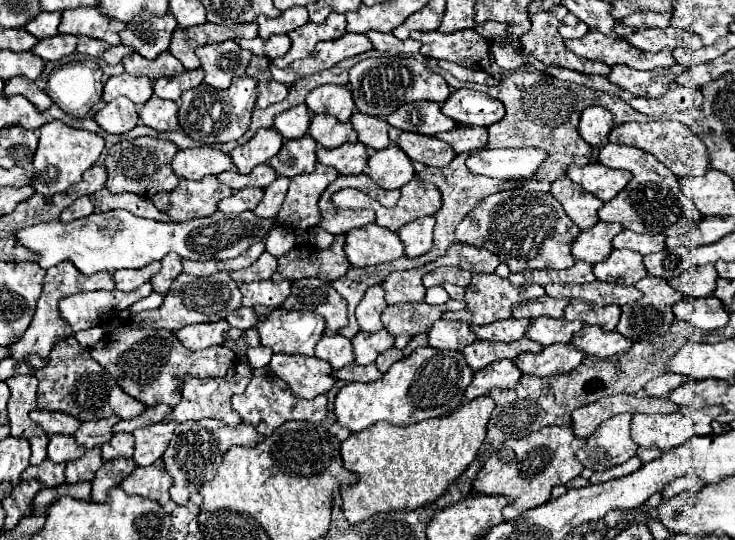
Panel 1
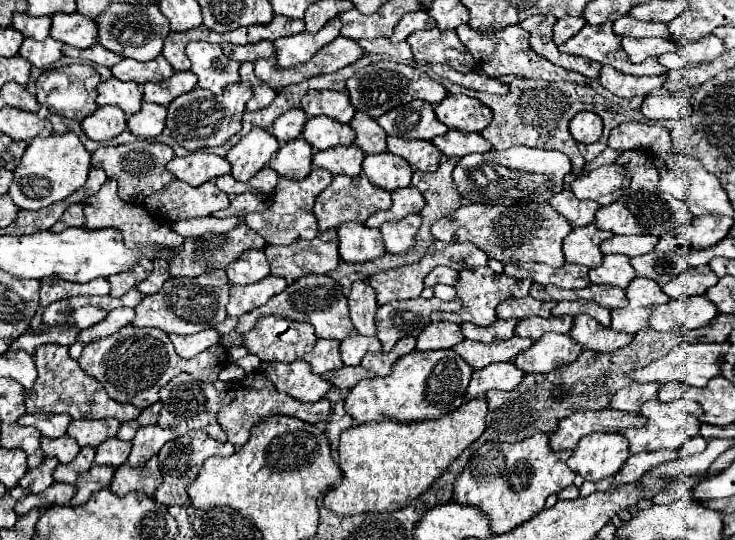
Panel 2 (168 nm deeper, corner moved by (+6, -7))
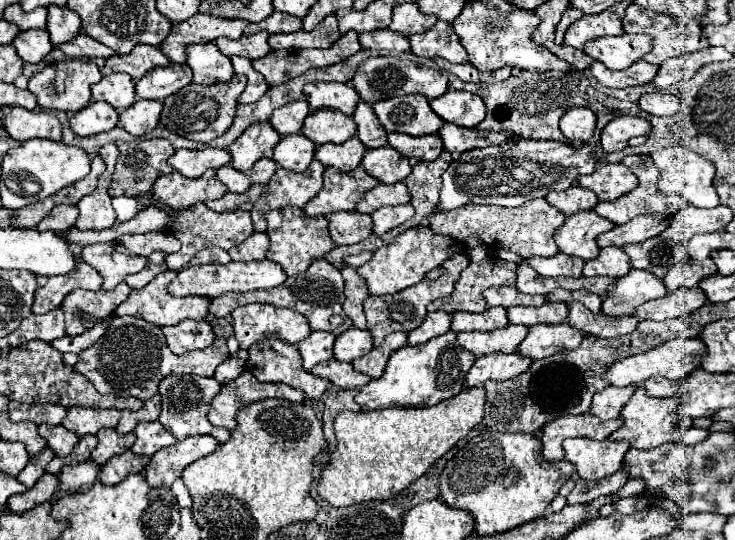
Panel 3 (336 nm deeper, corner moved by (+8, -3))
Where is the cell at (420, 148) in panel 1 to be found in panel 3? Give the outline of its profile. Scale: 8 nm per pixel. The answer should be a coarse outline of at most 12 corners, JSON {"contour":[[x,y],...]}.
{"contour":[[388,134],[388,144],[418,160],[436,160],[442,152],[438,134]]}

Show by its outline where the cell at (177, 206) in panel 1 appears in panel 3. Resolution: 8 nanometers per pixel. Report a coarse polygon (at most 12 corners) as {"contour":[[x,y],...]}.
{"contour":[[208,170],[196,180],[160,176],[152,194],[182,210],[222,198],[226,186]]}

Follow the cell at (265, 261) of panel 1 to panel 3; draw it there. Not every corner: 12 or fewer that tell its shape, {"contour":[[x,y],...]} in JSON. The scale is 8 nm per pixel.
{"contour":[[254,232],[240,246],[228,250],[232,260],[264,260],[268,234]]}

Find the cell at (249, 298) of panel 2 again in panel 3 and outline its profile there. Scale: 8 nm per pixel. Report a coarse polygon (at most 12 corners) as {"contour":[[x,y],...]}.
{"contour":[[278,262],[202,264],[178,272],[172,296],[218,297],[280,286]]}

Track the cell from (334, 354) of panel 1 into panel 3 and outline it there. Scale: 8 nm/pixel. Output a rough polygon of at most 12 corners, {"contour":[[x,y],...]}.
{"contour":[[312,332],[298,342],[304,370],[330,360],[336,336]]}

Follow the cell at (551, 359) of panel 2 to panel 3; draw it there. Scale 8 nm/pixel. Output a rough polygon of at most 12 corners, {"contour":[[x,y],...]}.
{"contour":[[568,322],[532,326],[518,346],[540,360],[582,342]]}

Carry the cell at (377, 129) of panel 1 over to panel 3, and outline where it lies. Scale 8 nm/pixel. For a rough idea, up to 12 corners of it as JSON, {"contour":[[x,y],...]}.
{"contour":[[358,102],[354,122],[366,148],[386,146],[386,130],[366,102]]}

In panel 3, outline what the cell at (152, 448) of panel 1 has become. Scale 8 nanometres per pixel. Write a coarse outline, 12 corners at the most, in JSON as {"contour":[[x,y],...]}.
{"contour":[[140,422],[130,450],[152,456],[176,438],[160,422]]}

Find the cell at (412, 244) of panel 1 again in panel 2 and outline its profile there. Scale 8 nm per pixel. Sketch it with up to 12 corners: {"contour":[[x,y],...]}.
{"contour":[[422,218],[382,224],[386,250],[406,254],[416,244]]}

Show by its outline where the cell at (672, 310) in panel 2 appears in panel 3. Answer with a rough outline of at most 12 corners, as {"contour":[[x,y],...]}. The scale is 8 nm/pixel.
{"contour":[[678,288],[636,308],[640,320],[668,320],[704,306],[696,288]]}

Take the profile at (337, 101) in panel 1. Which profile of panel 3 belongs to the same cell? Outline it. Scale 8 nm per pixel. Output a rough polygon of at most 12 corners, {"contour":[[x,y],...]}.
{"contour":[[312,82],[304,96],[314,110],[328,106],[352,116],[360,96],[340,82]]}

